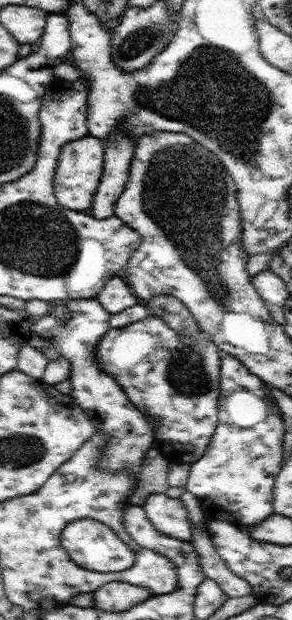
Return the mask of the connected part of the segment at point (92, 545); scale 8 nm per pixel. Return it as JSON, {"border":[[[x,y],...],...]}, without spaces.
{"border":[[[91,517],[69,522],[63,528],[60,540],[61,545],[67,550],[69,558],[91,572],[120,572],[127,570],[135,562],[135,551],[113,529],[109,529],[107,525],[103,525],[101,521],[91,519]]]}

